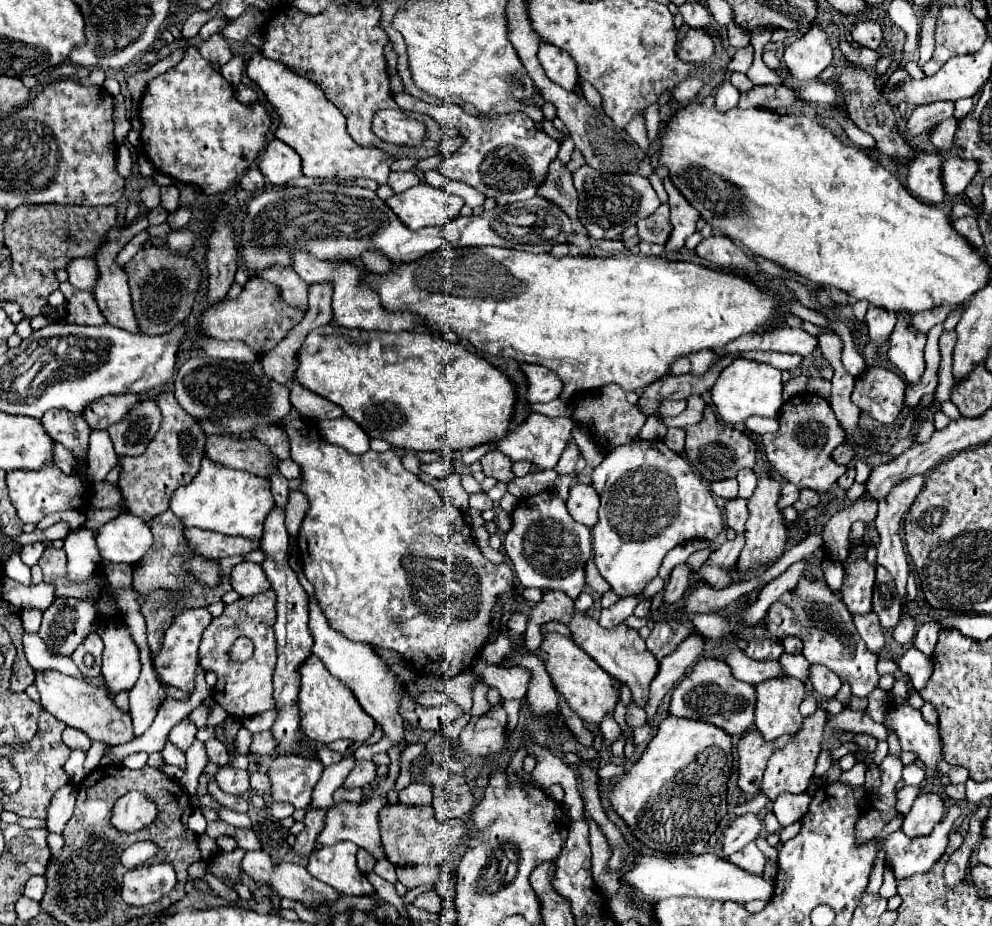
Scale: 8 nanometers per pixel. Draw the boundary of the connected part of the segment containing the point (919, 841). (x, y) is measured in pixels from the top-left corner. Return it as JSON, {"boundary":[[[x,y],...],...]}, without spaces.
{"boundary":[[[958,805],[948,807],[946,817],[926,837],[910,839],[902,831],[896,831],[886,837],[884,851],[892,863],[892,871],[896,879],[906,879],[914,873],[926,873],[930,865],[934,865],[942,857],[948,845],[948,833],[954,821],[958,819],[958,815],[960,815]]]}

